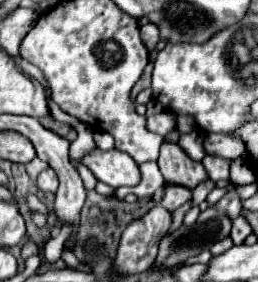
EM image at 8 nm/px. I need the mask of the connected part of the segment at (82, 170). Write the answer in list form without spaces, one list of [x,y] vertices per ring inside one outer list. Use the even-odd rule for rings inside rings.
[[[79,164],[79,166],[77,166],[77,172],[79,172],[79,176],[83,178],[83,184],[85,184],[85,188],[87,188],[87,190],[95,188],[97,178],[93,176],[93,172],[91,172],[91,170],[89,170],[85,164]]]

